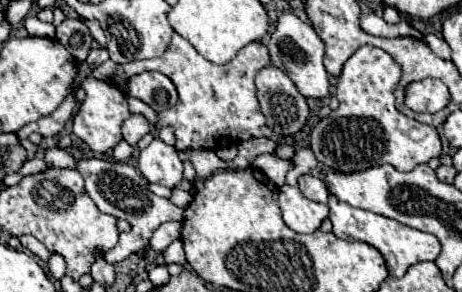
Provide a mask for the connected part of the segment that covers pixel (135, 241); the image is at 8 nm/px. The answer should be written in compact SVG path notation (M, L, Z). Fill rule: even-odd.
M83 158L83 160L77 162L77 170L85 178L87 194L91 196L91 200L95 202L95 206L101 212L111 212L113 216L125 218L125 220L131 222L131 232L121 234L119 246L103 254L103 258L107 262L111 262L111 264L119 262L119 260L123 260L123 258L127 258L131 254L143 252L145 242L149 242L149 234L153 234L153 230L157 226L161 226L163 222L183 220L183 208L175 206L167 198L155 196L149 190L149 182L131 164L107 162L107 160L99 160L99 158ZM137 220L143 220L143 222L137 222Z

